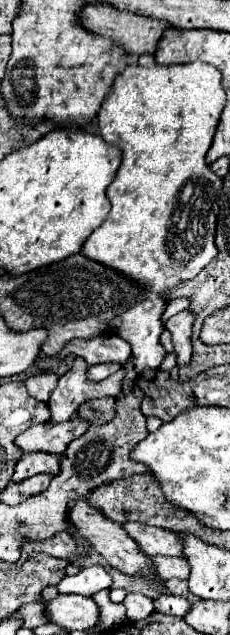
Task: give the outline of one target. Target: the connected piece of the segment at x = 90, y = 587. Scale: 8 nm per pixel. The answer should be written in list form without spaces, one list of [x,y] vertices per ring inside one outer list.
[[[88,564],[76,576],[64,576],[58,584],[58,590],[68,594],[92,596],[94,592],[110,588],[110,586],[112,586],[112,578],[102,568],[102,564]]]

